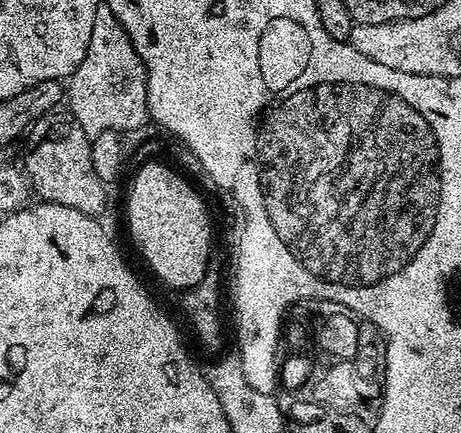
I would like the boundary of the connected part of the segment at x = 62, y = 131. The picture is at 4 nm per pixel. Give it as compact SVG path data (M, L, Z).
M49 114L42 119L36 121L30 129L30 137L36 145L28 152L28 157L22 163L22 172L26 177L31 191L36 192L41 201L49 204L61 204L62 206L70 206L70 210L82 210L82 214L87 216L99 217L100 211L104 208L104 203L108 200L109 189L98 178L98 174L94 174L94 161L90 159L90 150L92 149L92 141L90 137L82 130L82 126L78 126L78 122L73 120L71 115Z

